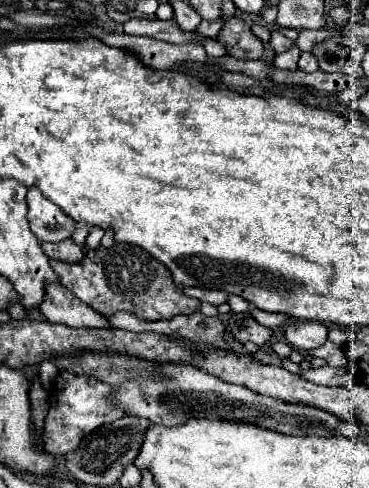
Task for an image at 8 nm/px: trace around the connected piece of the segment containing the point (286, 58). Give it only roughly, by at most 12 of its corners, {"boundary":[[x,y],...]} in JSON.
{"boundary":[[293,44],[287,52],[277,54],[277,68],[297,68],[301,50]]}

